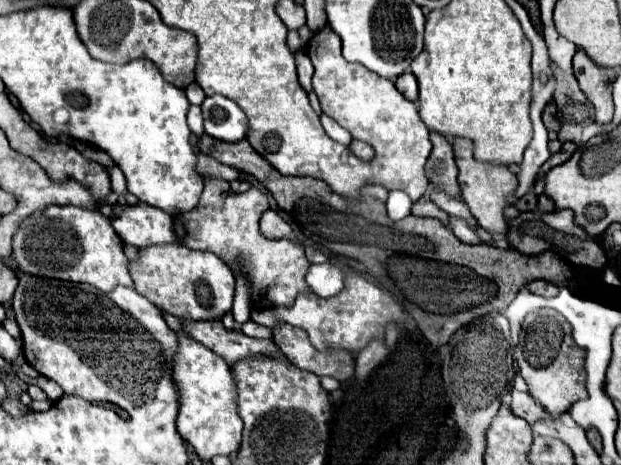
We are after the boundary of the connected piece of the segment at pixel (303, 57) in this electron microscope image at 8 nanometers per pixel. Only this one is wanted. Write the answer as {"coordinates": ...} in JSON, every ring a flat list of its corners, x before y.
{"coordinates":[[298,50,294,56,296,56,300,84,302,84,302,88,306,92,310,92,312,90,312,82,310,80,312,80,312,74,314,74,314,66,312,66,312,62,310,62,310,58,308,58,308,54,304,50]]}

